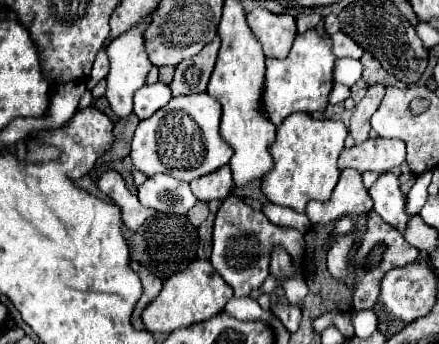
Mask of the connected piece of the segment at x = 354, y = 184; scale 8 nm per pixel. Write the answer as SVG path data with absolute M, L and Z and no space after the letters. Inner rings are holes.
M343 169L339 183L327 203L309 201L305 215L311 223L331 223L341 217L361 215L373 209L373 201L361 183L361 173L355 169Z

